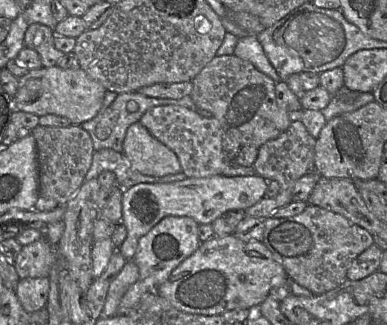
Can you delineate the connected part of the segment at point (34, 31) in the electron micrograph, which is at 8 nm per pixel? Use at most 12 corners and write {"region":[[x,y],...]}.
{"region":[[28,26],[24,44],[40,55],[43,67],[65,55],[54,46],[54,31]]}

